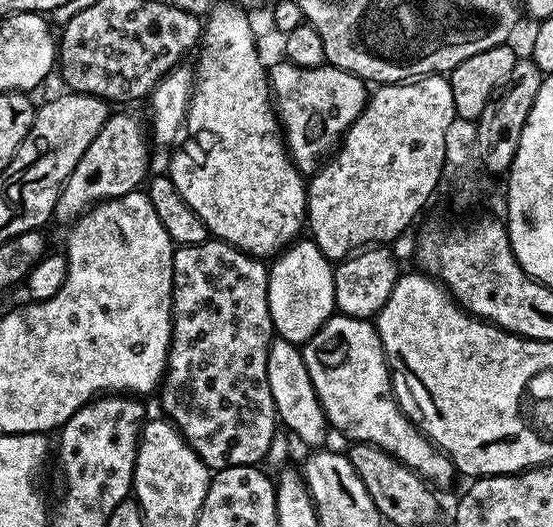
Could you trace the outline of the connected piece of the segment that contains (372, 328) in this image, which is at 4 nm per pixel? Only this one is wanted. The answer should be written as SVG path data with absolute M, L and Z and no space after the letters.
M334 315L325 322L325 326L311 340L300 346L303 363L307 367L307 375L311 375L311 383L317 392L319 403L325 412L326 422L333 425L350 442L366 441L369 445L378 445L392 457L398 457L401 462L414 473L424 479L430 486L449 485L455 478L452 461L447 454L442 453L416 424L409 422L409 417L397 406L397 401L389 392L393 385L389 382L391 370L385 359L385 349L381 346L381 336L372 320L360 317Z

